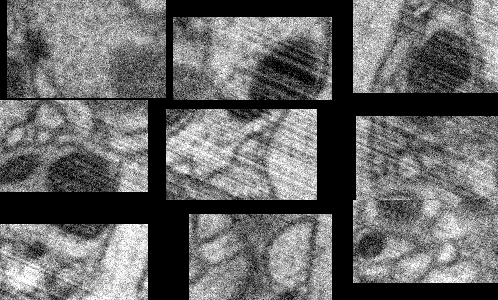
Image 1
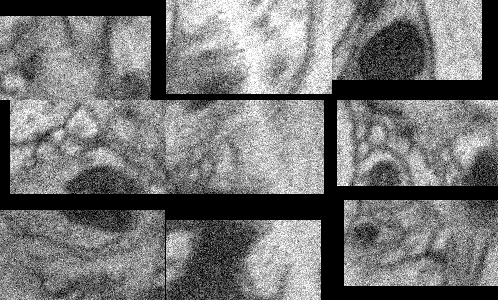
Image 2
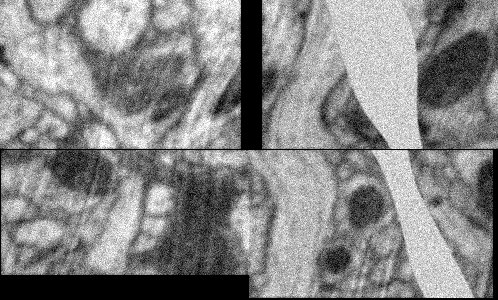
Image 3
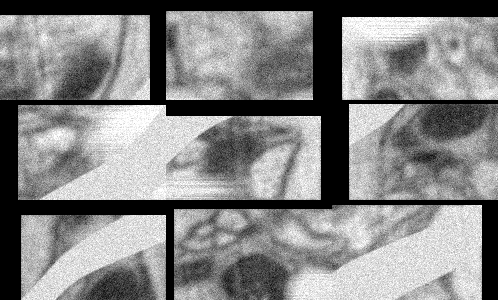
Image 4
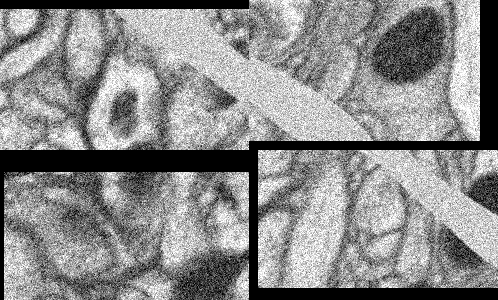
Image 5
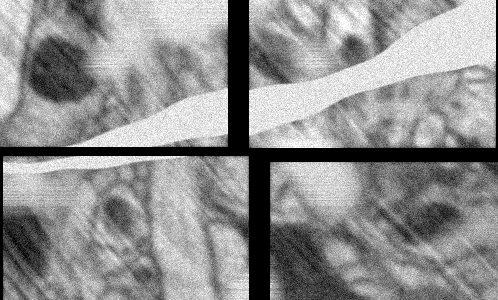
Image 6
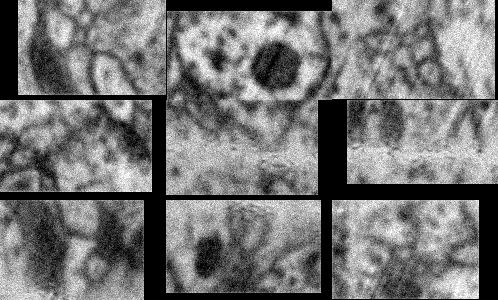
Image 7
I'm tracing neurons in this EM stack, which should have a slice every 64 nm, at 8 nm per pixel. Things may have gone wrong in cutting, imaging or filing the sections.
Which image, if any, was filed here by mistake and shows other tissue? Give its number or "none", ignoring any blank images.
7

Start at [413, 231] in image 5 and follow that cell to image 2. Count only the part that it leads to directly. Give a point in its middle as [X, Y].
[416, 243]

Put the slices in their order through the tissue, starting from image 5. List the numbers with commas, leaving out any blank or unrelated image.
5, 6, 2, 3, 4, 1

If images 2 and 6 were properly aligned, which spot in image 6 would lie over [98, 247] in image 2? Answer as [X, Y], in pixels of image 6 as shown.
[425, 259]

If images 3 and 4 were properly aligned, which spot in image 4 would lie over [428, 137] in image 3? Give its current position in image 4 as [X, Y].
[434, 162]

